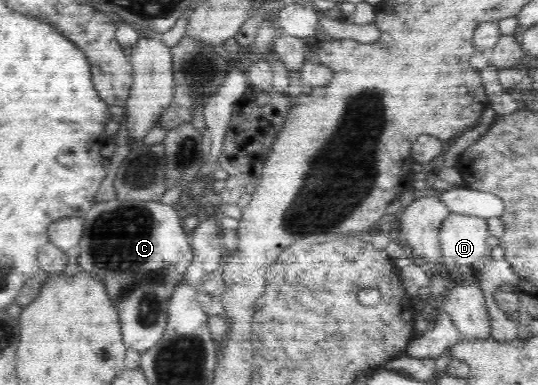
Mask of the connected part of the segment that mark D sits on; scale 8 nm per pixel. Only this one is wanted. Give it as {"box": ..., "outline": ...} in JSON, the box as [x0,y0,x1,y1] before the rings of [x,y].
{"box":[439,214,492,279],"outline":[[[450,214],[439,229],[439,244],[442,252],[441,265],[450,275],[462,273],[473,279],[473,269],[481,271],[486,261],[491,260],[492,250],[488,248],[487,220],[474,216]]]}

